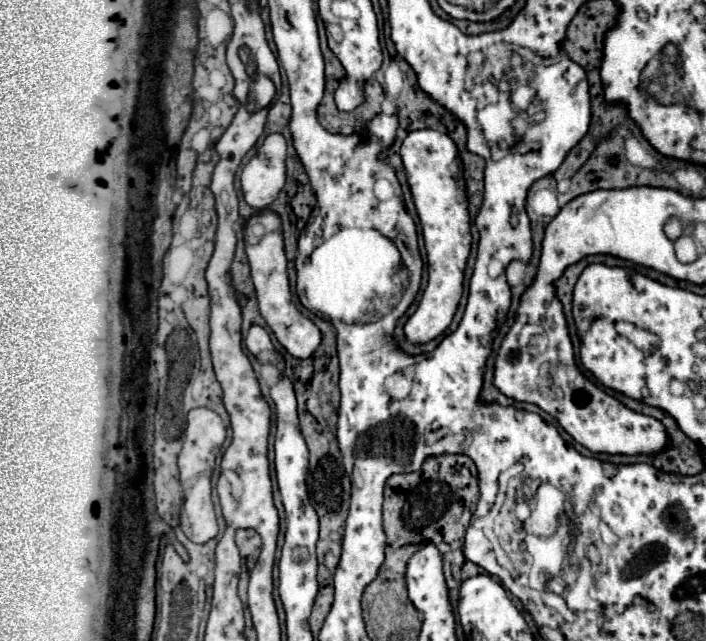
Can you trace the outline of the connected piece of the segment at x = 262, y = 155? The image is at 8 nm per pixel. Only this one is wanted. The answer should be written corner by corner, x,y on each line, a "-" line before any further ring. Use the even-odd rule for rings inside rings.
270,134
258,154
242,170
244,200
256,208
268,208
286,184
286,140

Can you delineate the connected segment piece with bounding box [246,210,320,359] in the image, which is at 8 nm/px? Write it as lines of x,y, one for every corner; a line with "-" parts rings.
272,210
258,212
254,218
250,218
250,222
246,226
246,254
250,260
252,280
256,286
256,298
258,298
258,308
260,308
262,318
266,320
266,324
276,334
276,338
284,344
284,348
292,356
298,359
310,358
312,352
320,344
320,330
292,302
282,226
280,226
280,218

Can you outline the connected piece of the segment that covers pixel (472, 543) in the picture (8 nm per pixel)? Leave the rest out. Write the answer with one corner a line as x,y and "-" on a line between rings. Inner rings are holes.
468,528
466,532
466,540
464,540
464,556
482,566
484,570
488,570
488,574
502,574
506,576
506,570
496,562
494,550
492,550
492,542
484,536
482,530
478,528

